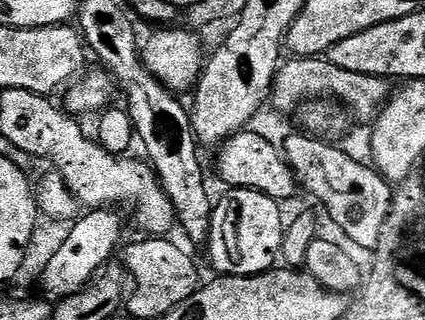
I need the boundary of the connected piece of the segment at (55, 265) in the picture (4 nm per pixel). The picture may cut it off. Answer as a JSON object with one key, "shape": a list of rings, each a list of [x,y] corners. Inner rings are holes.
{"shape":[[[91,209],[80,214],[70,224],[71,232],[60,241],[59,248],[52,253],[51,260],[43,267],[42,294],[48,300],[67,299],[91,286],[98,276],[95,274],[110,261],[111,254],[123,235],[123,219],[117,212],[115,209]]]}

